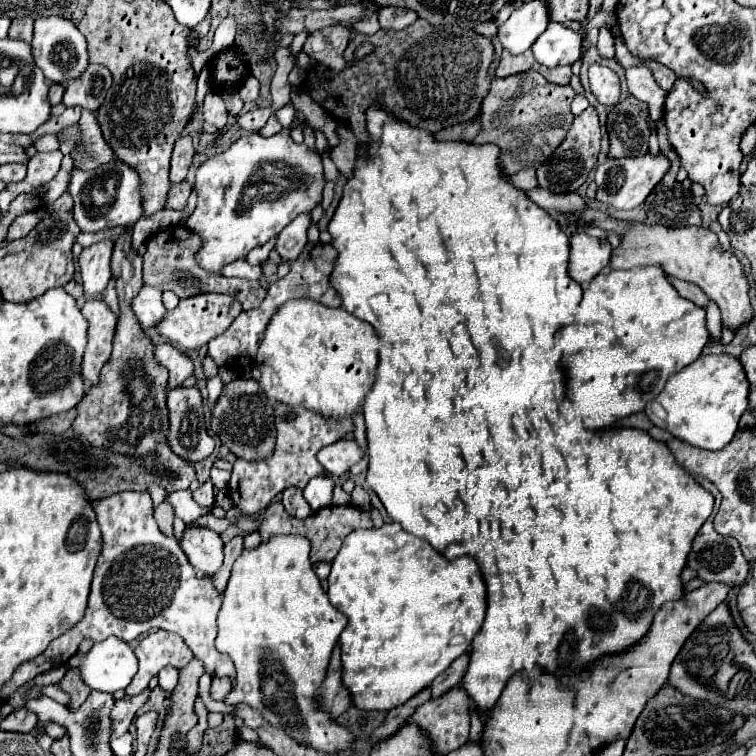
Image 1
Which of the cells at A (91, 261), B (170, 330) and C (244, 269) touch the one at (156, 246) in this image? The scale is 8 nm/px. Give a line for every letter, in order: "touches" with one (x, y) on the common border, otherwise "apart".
A: apart
B: touches (217, 292)
C: touches (240, 277)

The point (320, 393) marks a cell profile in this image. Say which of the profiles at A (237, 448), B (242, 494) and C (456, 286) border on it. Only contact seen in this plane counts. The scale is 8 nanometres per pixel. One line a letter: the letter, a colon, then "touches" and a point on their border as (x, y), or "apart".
A: touches (264, 394)
B: touches (313, 412)
C: touches (378, 348)

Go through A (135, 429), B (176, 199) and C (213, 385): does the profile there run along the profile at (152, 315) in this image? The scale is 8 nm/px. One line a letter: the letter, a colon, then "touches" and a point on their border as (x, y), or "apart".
A: touches (134, 312)
B: apart
C: apart

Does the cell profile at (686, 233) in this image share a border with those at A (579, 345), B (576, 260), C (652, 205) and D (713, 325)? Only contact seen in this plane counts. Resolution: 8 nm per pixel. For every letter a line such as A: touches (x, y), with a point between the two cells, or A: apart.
A: touches (642, 266)
B: touches (609, 259)
C: touches (672, 225)
D: touches (719, 310)

